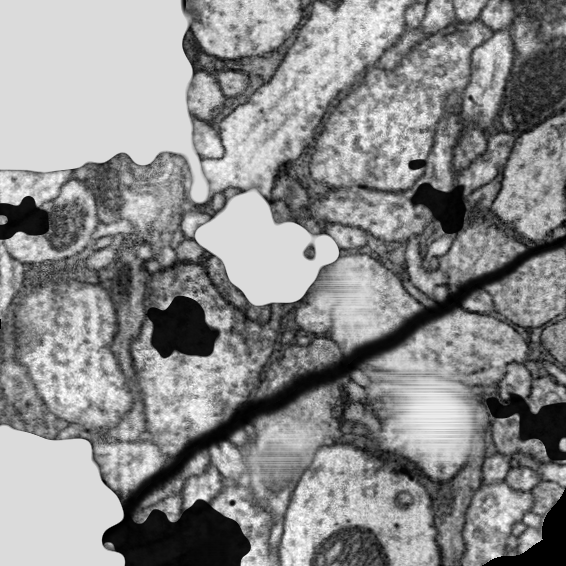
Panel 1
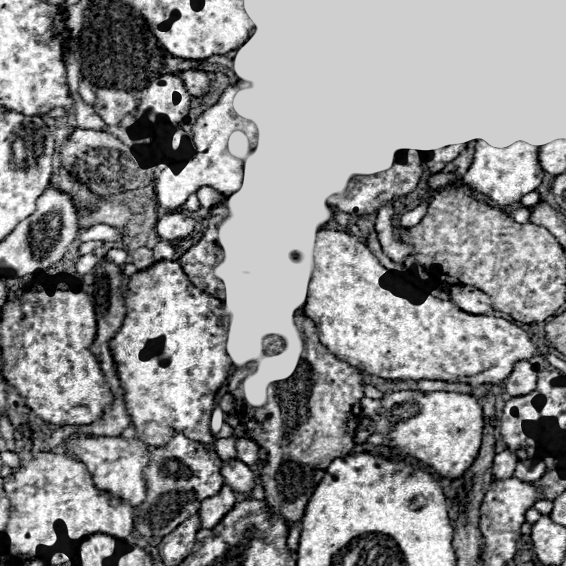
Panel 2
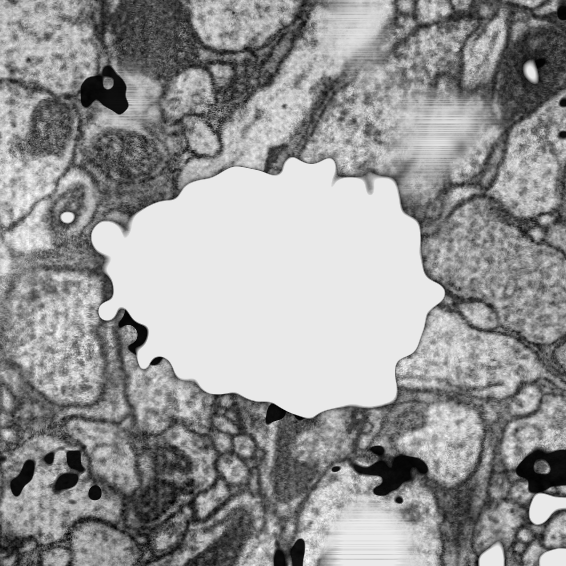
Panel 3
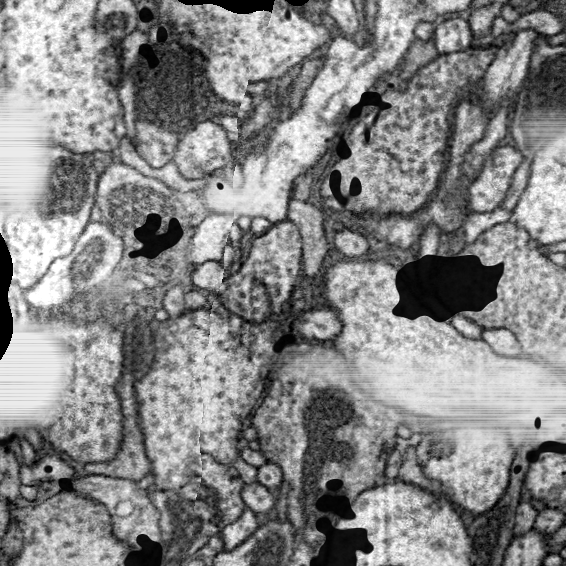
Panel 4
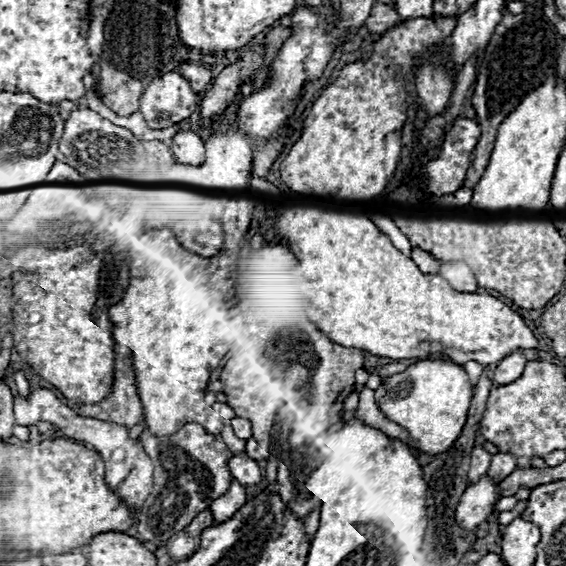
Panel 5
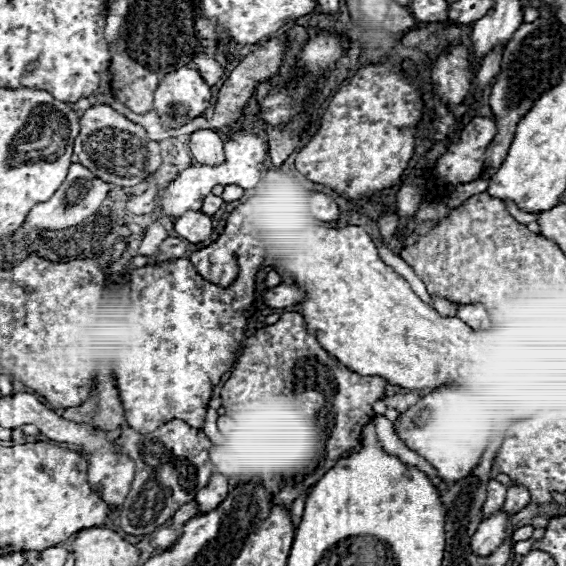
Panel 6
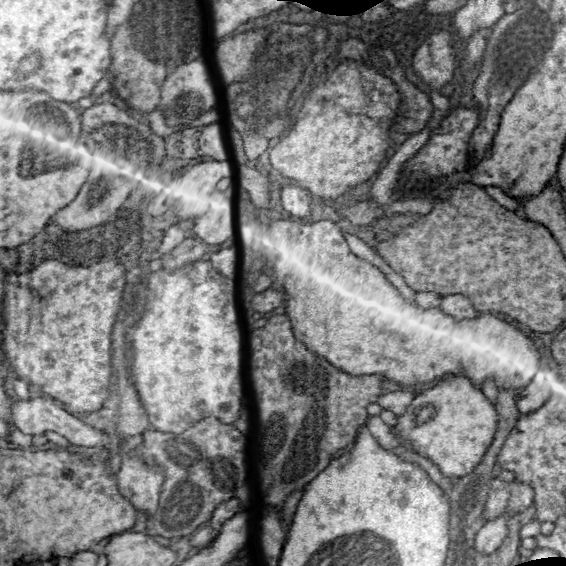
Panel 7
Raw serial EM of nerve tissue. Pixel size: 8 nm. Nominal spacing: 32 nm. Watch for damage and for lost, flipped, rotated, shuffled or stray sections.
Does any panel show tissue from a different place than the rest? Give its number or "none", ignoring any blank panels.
none

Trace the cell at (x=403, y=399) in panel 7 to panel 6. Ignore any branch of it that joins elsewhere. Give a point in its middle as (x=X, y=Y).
(x=401, y=401)

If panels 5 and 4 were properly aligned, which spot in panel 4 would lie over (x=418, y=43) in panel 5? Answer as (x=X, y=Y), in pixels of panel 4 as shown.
(x=455, y=76)

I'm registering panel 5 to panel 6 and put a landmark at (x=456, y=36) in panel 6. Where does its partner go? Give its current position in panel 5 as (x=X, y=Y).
(x=440, y=31)

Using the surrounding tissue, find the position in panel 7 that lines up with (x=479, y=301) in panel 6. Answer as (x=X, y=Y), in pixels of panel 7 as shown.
(x=465, y=291)

